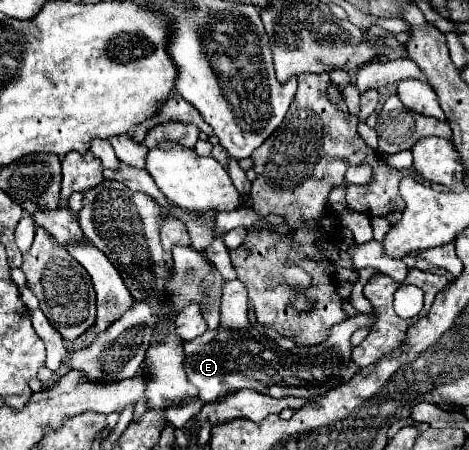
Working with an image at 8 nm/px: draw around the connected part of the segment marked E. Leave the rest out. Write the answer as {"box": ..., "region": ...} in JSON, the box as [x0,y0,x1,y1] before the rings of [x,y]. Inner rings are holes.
{"box":[172,312,376,406],"region":[[[358,312],[356,316],[348,316],[344,322],[338,322],[328,330],[328,338],[320,344],[312,346],[292,346],[286,350],[280,348],[274,340],[270,344],[270,338],[264,334],[262,326],[256,328],[242,328],[242,330],[232,330],[232,328],[216,328],[216,330],[206,330],[202,336],[182,342],[184,350],[184,370],[188,382],[192,382],[198,388],[196,398],[188,398],[184,402],[172,404],[172,406],[184,406],[192,400],[204,400],[204,402],[214,402],[218,396],[224,396],[228,390],[242,390],[250,388],[260,394],[268,394],[274,398],[320,398],[334,386],[338,386],[348,370],[350,364],[350,352],[352,344],[350,338],[358,328],[370,328],[376,322],[376,312],[362,314]]]}

